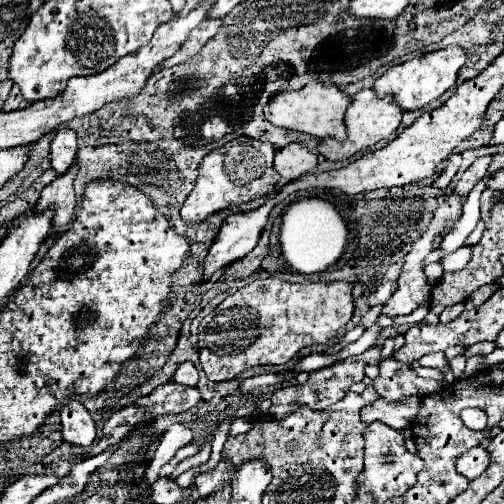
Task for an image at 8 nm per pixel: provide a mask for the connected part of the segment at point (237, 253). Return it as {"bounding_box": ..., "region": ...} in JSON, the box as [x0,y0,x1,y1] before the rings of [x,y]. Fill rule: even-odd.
{"bounding_box":[204,203,272,277],"region":[[[268,203],[250,213],[230,215],[224,221],[224,225],[222,225],[220,233],[216,235],[216,241],[210,249],[210,255],[204,261],[206,277],[234,261],[242,259],[256,247],[256,243],[260,239],[260,231],[264,229],[264,225],[268,221],[270,209],[272,207]]]}

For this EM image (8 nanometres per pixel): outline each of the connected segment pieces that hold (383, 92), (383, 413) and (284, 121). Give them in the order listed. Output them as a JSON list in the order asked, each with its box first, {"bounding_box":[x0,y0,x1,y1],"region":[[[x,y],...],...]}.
[{"bounding_box":[374,47,466,111],"region":[[[446,47],[440,51],[430,51],[422,57],[410,59],[400,65],[392,65],[384,75],[380,75],[374,81],[374,91],[378,97],[392,97],[392,101],[402,109],[402,111],[416,111],[426,107],[430,101],[438,99],[444,95],[446,89],[450,89],[456,83],[458,69],[466,61],[466,51],[462,47]]]},{"bounding_box":[360,395,422,431],"region":[[[416,395],[416,405],[412,403],[412,399],[400,399],[400,401],[386,401],[386,399],[376,399],[374,403],[368,403],[362,407],[360,415],[364,423],[386,423],[392,429],[404,431],[410,427],[412,419],[416,417],[418,409],[420,409],[422,397]]]},{"bounding_box":[264,81,350,139],"region":[[[312,81],[306,87],[292,91],[292,93],[278,93],[268,101],[264,107],[264,117],[274,125],[274,127],[284,127],[300,133],[308,133],[318,139],[346,139],[346,127],[344,127],[344,113],[350,105],[350,97],[342,93],[336,85],[324,85],[322,81]]]}]

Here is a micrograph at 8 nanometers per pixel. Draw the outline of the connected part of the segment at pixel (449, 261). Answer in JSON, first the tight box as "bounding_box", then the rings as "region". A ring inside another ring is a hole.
{"bounding_box":[440,247,472,271],"region":[[[462,247],[462,249],[456,249],[454,253],[446,255],[440,263],[442,263],[444,271],[458,271],[458,269],[466,267],[466,263],[470,259],[470,253],[472,253],[472,247]]]}

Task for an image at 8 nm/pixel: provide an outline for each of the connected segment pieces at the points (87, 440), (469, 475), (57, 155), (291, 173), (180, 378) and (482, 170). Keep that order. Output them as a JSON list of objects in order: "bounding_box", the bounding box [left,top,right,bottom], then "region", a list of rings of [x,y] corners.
[{"bounding_box":[60,401,96,447],"region":[[[70,401],[60,411],[62,417],[62,437],[64,443],[70,445],[82,445],[88,447],[94,443],[96,437],[96,423],[92,421],[92,415],[86,411],[86,407],[80,401]]]},{"bounding_box":[456,447,490,479],"region":[[[474,447],[470,451],[466,451],[464,455],[460,455],[460,459],[456,461],[456,471],[460,471],[460,475],[464,475],[466,479],[476,479],[482,475],[482,471],[488,467],[490,463],[490,455],[484,447]]]},{"bounding_box":[50,129,76,173],"region":[[[60,129],[50,145],[50,161],[56,173],[66,173],[76,157],[76,133],[72,129]]]},{"bounding_box":[274,143,318,187],"region":[[[290,143],[288,147],[276,151],[274,157],[274,169],[280,173],[280,183],[278,187],[296,181],[298,177],[314,171],[318,165],[318,157],[310,153],[304,145],[300,143]]]},{"bounding_box":[172,361,198,387],"region":[[[186,361],[186,363],[182,363],[182,365],[176,369],[176,373],[174,373],[172,379],[174,379],[176,383],[180,383],[180,385],[196,387],[196,383],[198,383],[198,371],[196,371],[194,363]]]},{"bounding_box":[454,157,492,199],"region":[[[480,157],[480,159],[474,161],[472,167],[468,167],[468,169],[464,171],[464,175],[462,175],[462,179],[460,179],[462,185],[456,185],[456,187],[454,187],[454,191],[456,191],[462,199],[466,199],[468,193],[474,189],[474,185],[486,175],[488,165],[490,165],[490,159],[492,159],[492,157]]]}]

